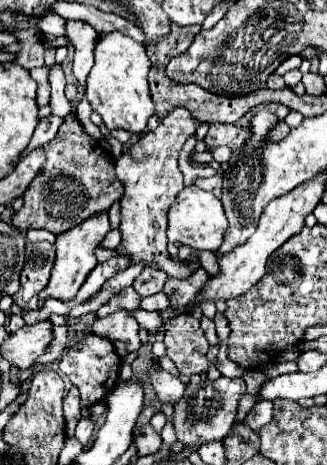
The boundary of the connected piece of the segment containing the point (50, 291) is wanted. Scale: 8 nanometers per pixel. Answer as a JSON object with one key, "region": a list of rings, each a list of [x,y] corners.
{"region":[[[99,214],[99,216],[85,220],[83,224],[75,226],[75,228],[71,228],[69,232],[63,232],[57,236],[57,242],[55,242],[57,258],[55,258],[55,266],[51,270],[49,284],[45,286],[45,290],[39,292],[39,308],[45,304],[47,298],[57,298],[61,302],[69,302],[71,298],[75,298],[75,294],[83,286],[87,274],[99,264],[97,256],[95,256],[95,248],[101,244],[101,240],[105,238],[107,232],[109,232],[109,218],[107,218],[107,214]]]}

